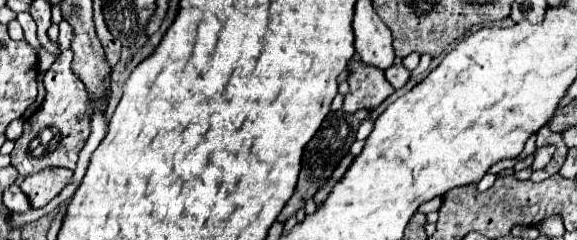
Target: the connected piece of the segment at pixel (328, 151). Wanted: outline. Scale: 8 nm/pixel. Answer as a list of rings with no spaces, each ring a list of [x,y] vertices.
[[[338,110],[338,112],[330,112],[330,114],[324,118],[320,130],[314,134],[314,138],[312,138],[312,140],[306,144],[306,148],[304,148],[302,170],[300,170],[298,186],[296,186],[292,198],[288,200],[288,204],[284,206],[284,210],[280,212],[278,222],[284,224],[288,218],[292,218],[300,208],[304,208],[306,200],[312,198],[312,196],[328,182],[328,178],[332,176],[332,172],[336,170],[336,166],[340,164],[340,160],[350,152],[350,146],[352,146],[354,140],[356,140],[358,126],[360,126],[360,122],[362,122],[364,118],[368,118],[368,110],[360,110],[360,112],[356,112],[356,114],[346,114],[346,112]]]

